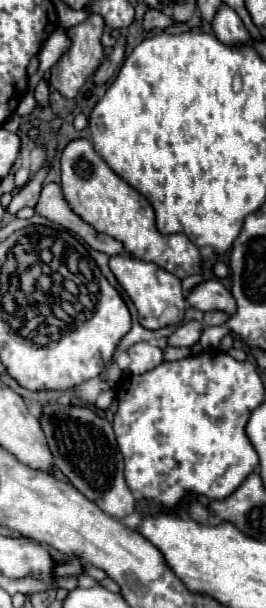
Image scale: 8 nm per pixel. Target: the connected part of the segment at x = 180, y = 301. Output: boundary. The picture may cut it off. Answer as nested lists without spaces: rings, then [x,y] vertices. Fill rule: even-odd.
[[[113,255],[109,259],[109,267],[127,291],[127,295],[131,297],[131,301],[135,303],[139,311],[139,321],[145,329],[161,329],[165,325],[179,325],[183,321],[185,295],[179,277],[165,271],[163,267],[157,267],[155,263],[133,259],[127,255]]]

